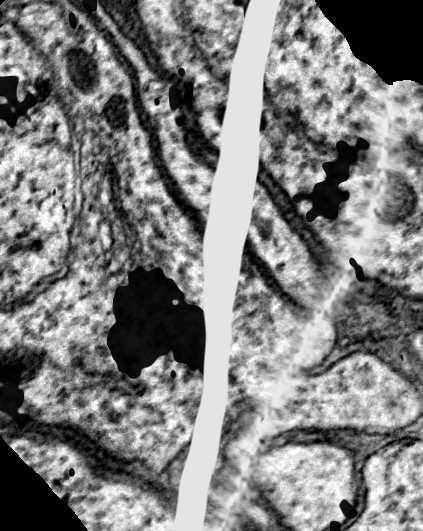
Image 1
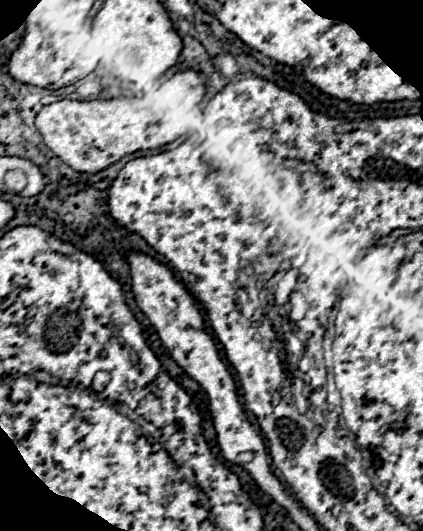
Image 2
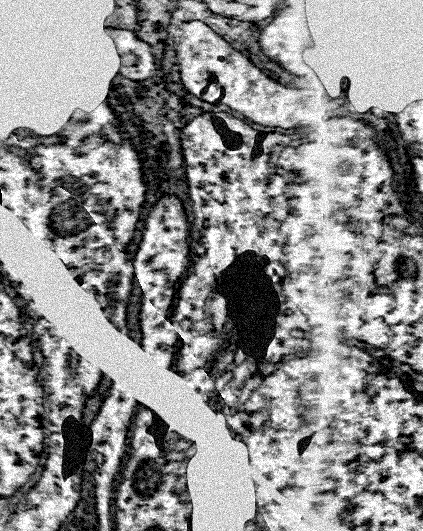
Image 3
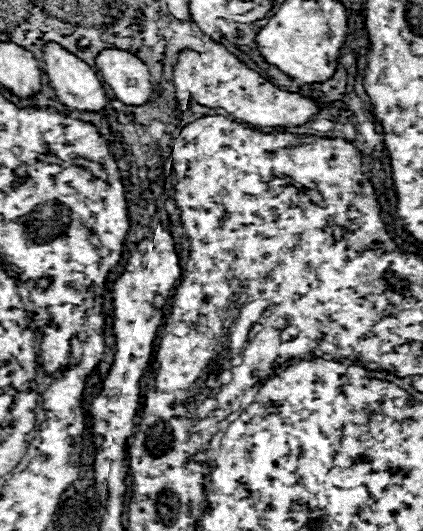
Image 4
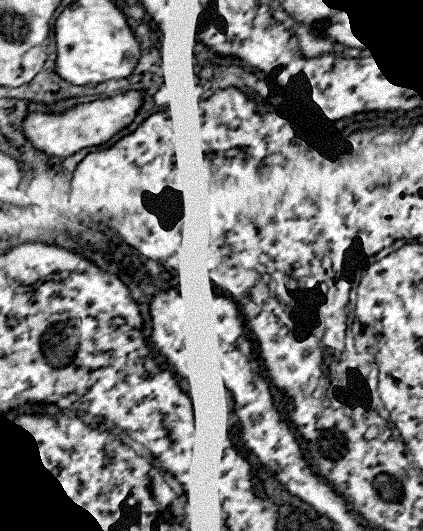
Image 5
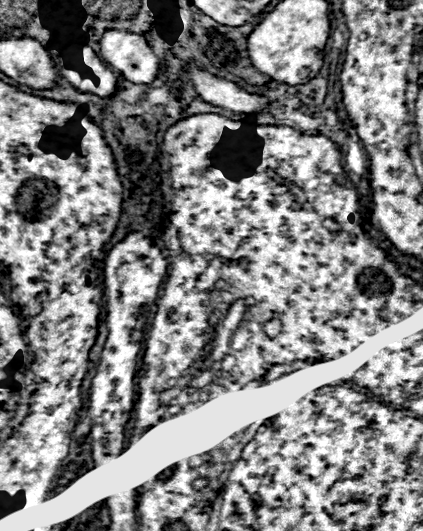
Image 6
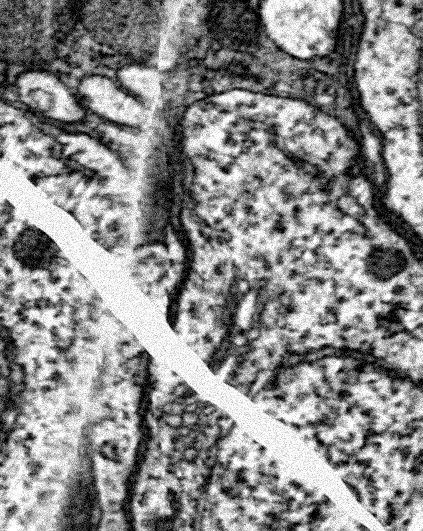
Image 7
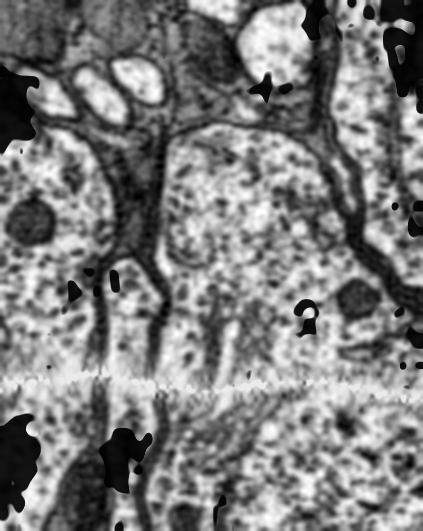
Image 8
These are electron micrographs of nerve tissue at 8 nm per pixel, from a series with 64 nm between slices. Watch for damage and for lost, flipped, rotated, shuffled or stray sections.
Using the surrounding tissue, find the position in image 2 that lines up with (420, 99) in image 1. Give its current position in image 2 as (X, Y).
(17, 425)

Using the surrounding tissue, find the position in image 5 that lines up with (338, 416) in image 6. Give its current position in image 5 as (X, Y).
(409, 282)

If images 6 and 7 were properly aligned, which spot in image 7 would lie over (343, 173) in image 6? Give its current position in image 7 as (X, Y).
(362, 155)

